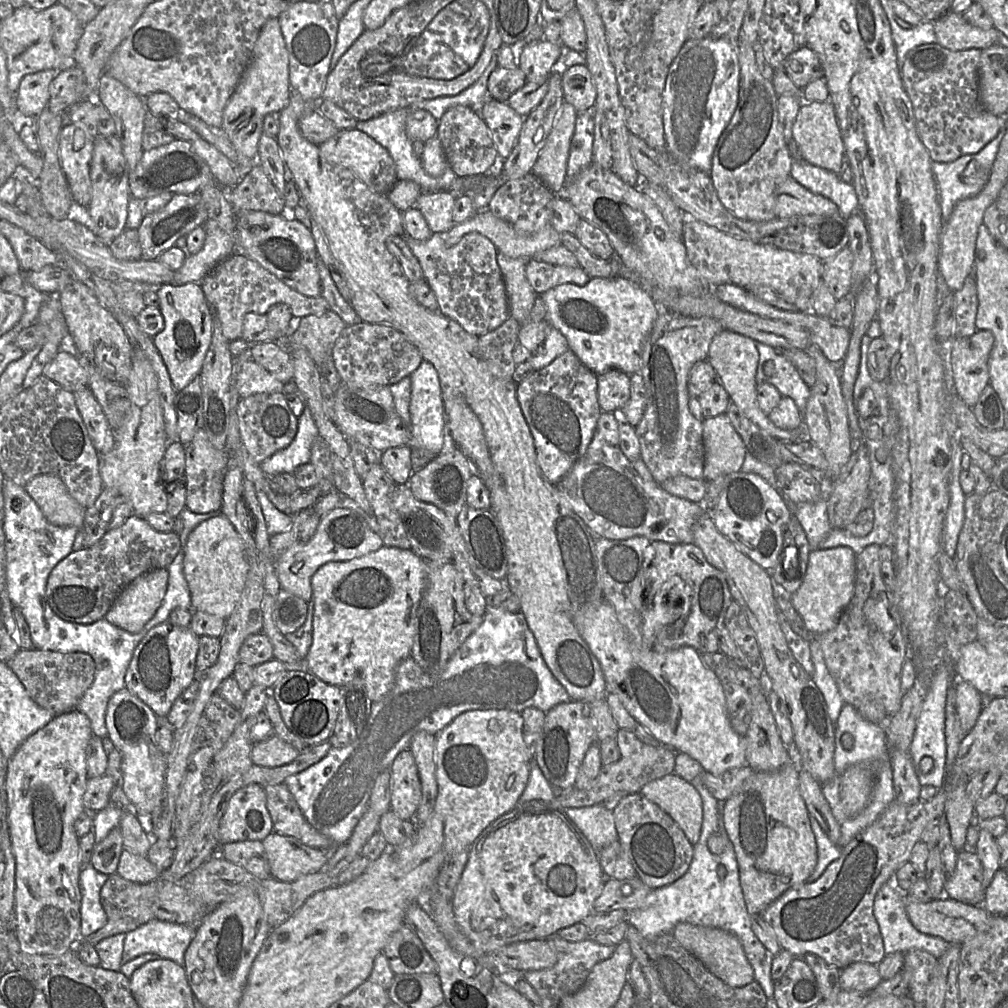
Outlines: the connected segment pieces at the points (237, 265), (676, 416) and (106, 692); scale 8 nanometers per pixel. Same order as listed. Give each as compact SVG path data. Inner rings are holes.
M235 253L221 261L200 284L212 313L219 319L222 332L230 342L241 339L243 318L247 313L267 314L276 303L287 304L296 319L329 310L329 304L322 296L311 297L299 293L243 253Z
M659 307L659 315L653 325L647 352L643 353L640 369L647 404L643 417L635 426L641 459L658 484L677 475L703 478L702 421L695 418L688 407L688 375L695 363L707 360L710 343L722 330L724 327L715 318L686 317Z
M4 476L2 485L4 500L6 582L9 598L18 608L30 629L33 646L40 650L61 653L82 652L90 655L95 662L95 676L92 685L79 700L76 709L90 720L93 735L99 738L108 736L106 709L111 696L125 688L125 675L133 652L147 632L154 626L169 619L175 608L192 610L188 583L183 573L183 558L186 542L191 531L201 522L220 512L194 513L184 507L174 518L172 532L179 534L180 551L168 565L168 582L165 596L153 617L138 633L129 633L107 621L105 618L92 624L77 624L58 617L49 606L46 598L46 585L53 568L71 552L77 532L74 526L55 526L47 521L37 503L24 487Z

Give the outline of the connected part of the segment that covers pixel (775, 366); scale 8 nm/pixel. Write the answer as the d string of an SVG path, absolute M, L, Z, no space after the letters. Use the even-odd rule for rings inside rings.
M756 342L756 348L759 355L756 384L768 382L774 385L782 396L790 397L795 402L803 416L810 388L784 356L782 350L776 350L761 342Z

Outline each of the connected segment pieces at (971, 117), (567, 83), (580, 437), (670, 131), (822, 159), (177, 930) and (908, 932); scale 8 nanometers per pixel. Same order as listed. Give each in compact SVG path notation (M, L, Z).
M938 43L924 44L910 50L901 66L900 74L914 109L916 129L920 140L929 152L931 161L952 162L962 155L979 152L1005 126L1004 116L987 111L979 98L978 71L981 50L952 51Z
M574 65L561 74L563 98L578 112L593 109L596 102L596 86L592 75L584 65Z
M572 350L557 356L549 365L536 370L516 386L516 396L533 436L537 462L544 477L556 485L585 454L602 412L597 398L597 375Z
M710 36L684 43L669 66L662 96L665 149L673 159L710 174L714 149L738 103L739 81L733 43Z
M831 101L802 103L792 126L792 135L802 159L814 166L839 173L845 146Z
M153 919L126 933L122 964L144 954L155 954L184 967L184 954L197 927Z
M890 879L877 892L873 903L874 916L879 925L886 955L894 952L907 952L909 950L923 950L940 958L949 948L950 944L940 937L919 932L908 918L903 893L896 887L894 879Z

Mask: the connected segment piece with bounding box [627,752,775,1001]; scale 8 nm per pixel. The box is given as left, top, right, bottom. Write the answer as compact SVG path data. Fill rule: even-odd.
M677 752L675 756L674 773L691 783L699 792L703 802L703 819L699 840L693 845L693 858L687 871L674 882L652 889L640 907L628 911L627 922L633 925L645 938L651 938L663 933L673 932L679 922L720 928L735 935L741 942L745 955L754 970L754 980L763 988L766 997L771 1001L774 995L775 981L771 977L773 954L762 944L752 930L751 918L746 908L743 890L740 884L739 866L733 843L730 841L722 819L722 804L707 789L702 781L705 769L701 764L686 753ZM713 834L719 834L724 839L724 850L720 854L712 853L708 847L708 839Z

